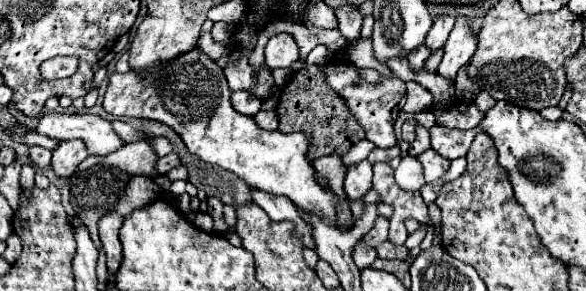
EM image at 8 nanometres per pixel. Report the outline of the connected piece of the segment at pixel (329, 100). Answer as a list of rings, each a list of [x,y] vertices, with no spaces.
[[[319,63],[305,65],[301,71],[297,71],[291,81],[283,87],[279,95],[277,105],[277,117],[279,117],[279,131],[293,133],[293,131],[305,131],[315,137],[315,143],[311,145],[311,159],[323,157],[323,155],[345,155],[351,145],[365,139],[363,127],[357,123],[353,113],[349,111],[347,103],[339,93],[335,93],[327,85],[327,75],[323,73]]]

